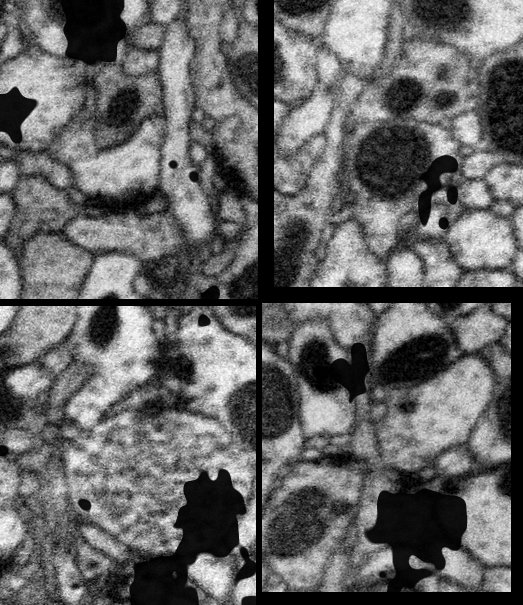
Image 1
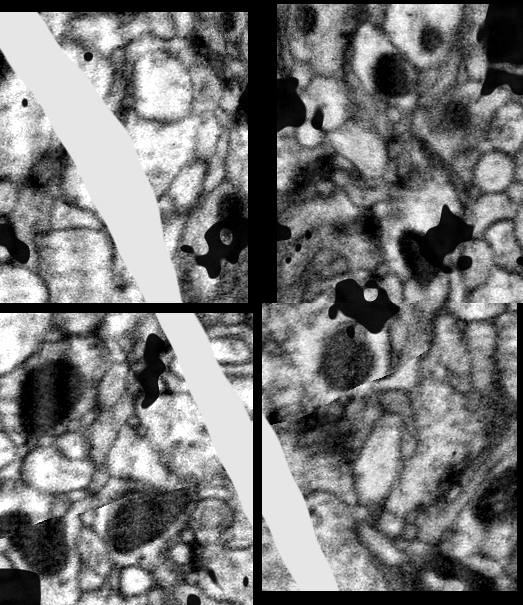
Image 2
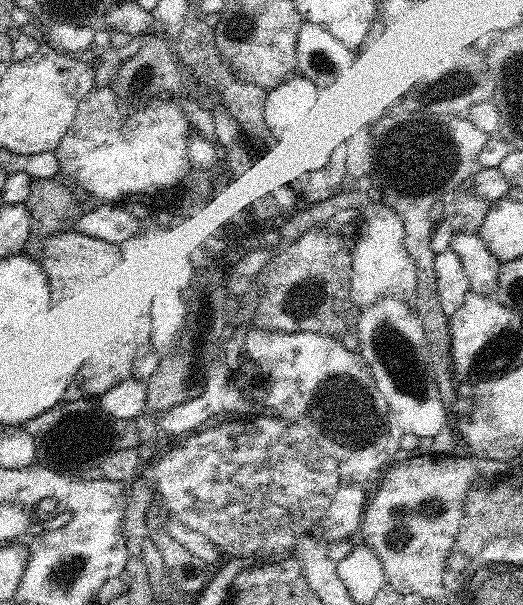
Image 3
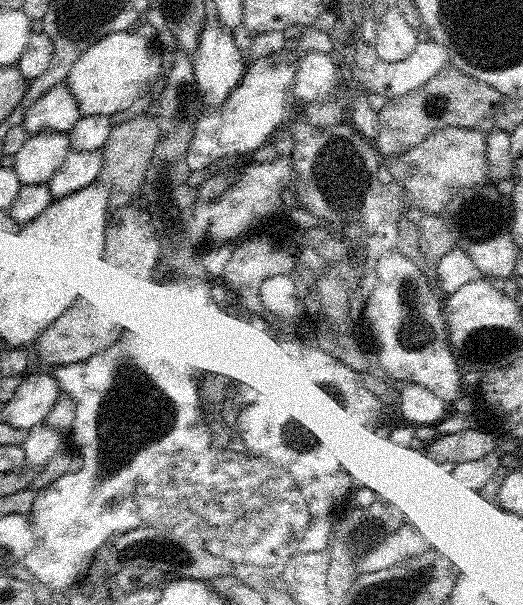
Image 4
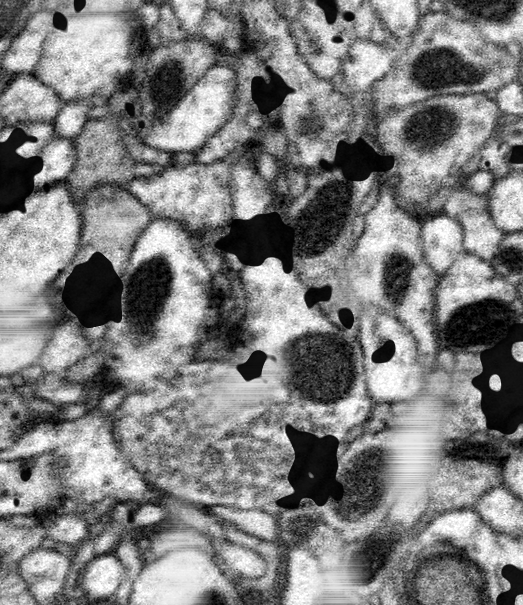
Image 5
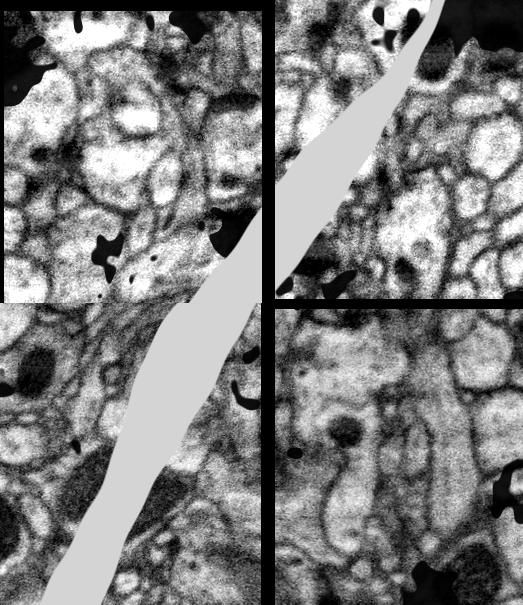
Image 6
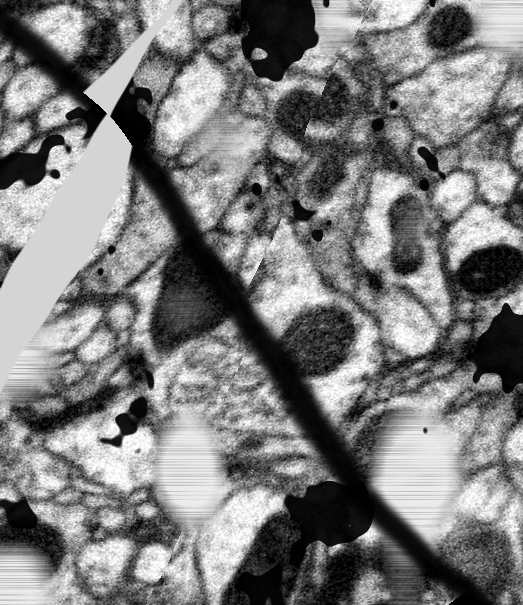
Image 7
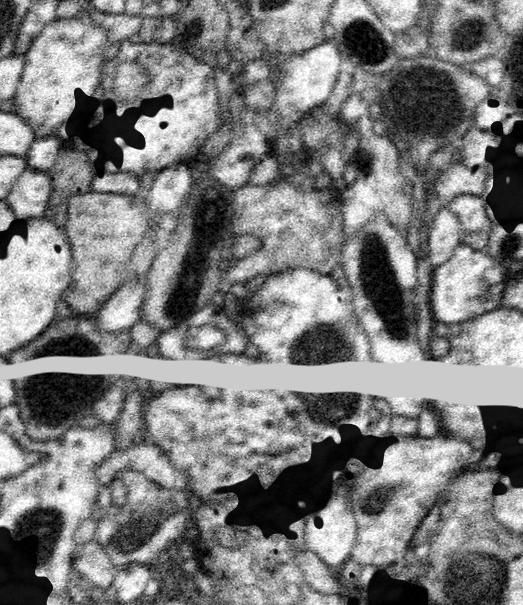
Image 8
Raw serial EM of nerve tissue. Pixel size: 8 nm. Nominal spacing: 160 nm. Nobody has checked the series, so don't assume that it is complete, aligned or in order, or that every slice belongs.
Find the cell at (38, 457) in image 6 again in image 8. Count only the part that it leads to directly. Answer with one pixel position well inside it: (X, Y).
(145, 457)

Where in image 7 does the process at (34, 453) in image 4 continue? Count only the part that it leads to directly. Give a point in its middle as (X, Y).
(102, 343)

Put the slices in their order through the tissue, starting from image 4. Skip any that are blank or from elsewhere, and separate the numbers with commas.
4, 7, 5, 1, 3, 8, 2, 6

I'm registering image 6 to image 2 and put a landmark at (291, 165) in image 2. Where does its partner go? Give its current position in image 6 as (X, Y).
(231, 183)

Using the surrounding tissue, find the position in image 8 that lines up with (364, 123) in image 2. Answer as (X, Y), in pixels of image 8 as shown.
(336, 94)

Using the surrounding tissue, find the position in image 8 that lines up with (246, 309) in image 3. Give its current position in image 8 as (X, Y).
(242, 247)

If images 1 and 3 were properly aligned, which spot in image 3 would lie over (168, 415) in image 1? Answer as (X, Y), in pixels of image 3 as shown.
(250, 426)

